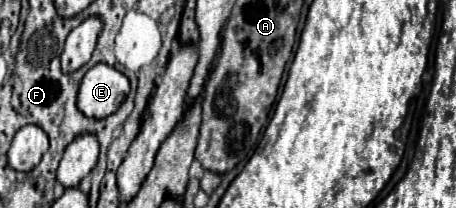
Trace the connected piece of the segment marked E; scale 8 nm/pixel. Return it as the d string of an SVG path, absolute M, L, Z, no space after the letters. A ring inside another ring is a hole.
M106 63L94 65L80 81L76 107L84 117L104 119L112 115L130 91L128 79Z

